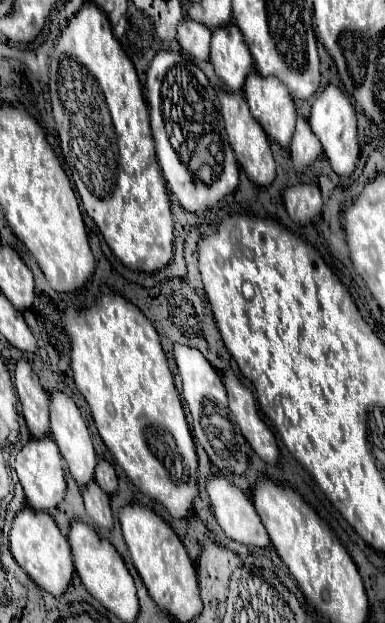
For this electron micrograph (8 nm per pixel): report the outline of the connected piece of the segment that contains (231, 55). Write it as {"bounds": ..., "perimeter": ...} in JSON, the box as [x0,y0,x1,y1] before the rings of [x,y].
{"bounds":[211,23,253,91],"perimeter":[[[235,23],[217,27],[211,39],[211,63],[215,73],[231,91],[239,91],[247,73],[253,69],[253,57],[245,49],[245,39]]]}

